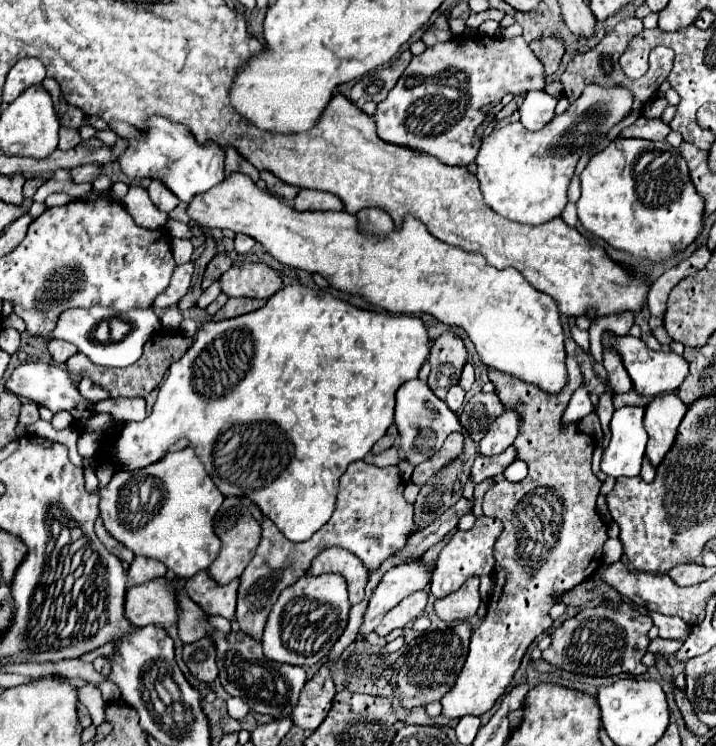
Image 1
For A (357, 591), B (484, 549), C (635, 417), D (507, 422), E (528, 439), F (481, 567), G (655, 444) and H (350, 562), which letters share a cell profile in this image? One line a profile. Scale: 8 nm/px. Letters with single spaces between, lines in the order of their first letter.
A H
B F
C
D
E
G

